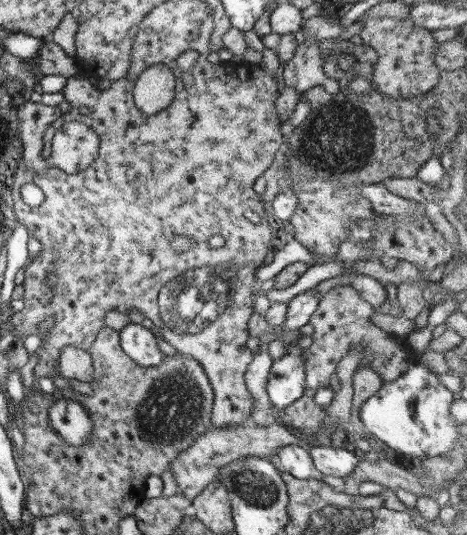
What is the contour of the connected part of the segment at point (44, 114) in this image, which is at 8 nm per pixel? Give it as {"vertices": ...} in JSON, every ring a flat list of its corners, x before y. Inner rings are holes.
{"vertices":[[26,102,17,114,17,136,22,144,21,159,25,167,42,174,50,165,40,158,42,133,60,114,54,106]]}

